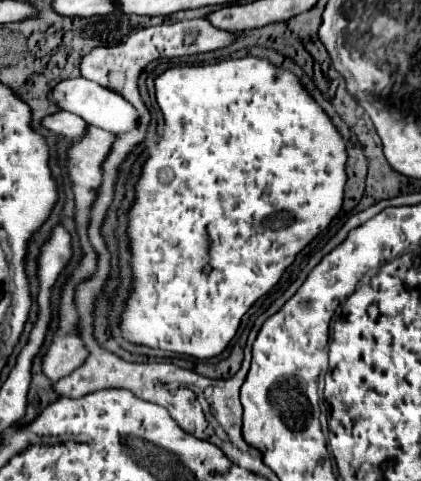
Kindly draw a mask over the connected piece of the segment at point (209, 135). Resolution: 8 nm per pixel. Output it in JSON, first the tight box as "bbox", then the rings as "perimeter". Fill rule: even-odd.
{"bbox":[119,56,347,360],"perimeter":[[[245,56],[245,58],[221,60],[216,64],[172,65],[155,78],[155,100],[163,112],[165,128],[163,128],[163,140],[155,148],[151,148],[151,154],[143,164],[143,172],[135,184],[135,202],[127,212],[127,236],[129,236],[129,250],[131,250],[133,284],[125,300],[125,308],[121,312],[119,328],[121,328],[121,336],[131,344],[161,348],[167,352],[187,354],[199,360],[207,360],[219,356],[227,348],[227,344],[231,342],[231,338],[235,336],[241,324],[243,314],[253,306],[255,300],[265,296],[279,282],[281,274],[289,264],[293,264],[295,256],[319,232],[323,232],[337,216],[337,212],[343,206],[343,190],[347,182],[347,174],[345,174],[347,150],[341,132],[325,114],[325,110],[313,100],[313,96],[303,88],[301,80],[293,72],[278,68],[265,58]],[[167,168],[173,172],[171,184],[161,184],[159,174],[161,170]]]}

